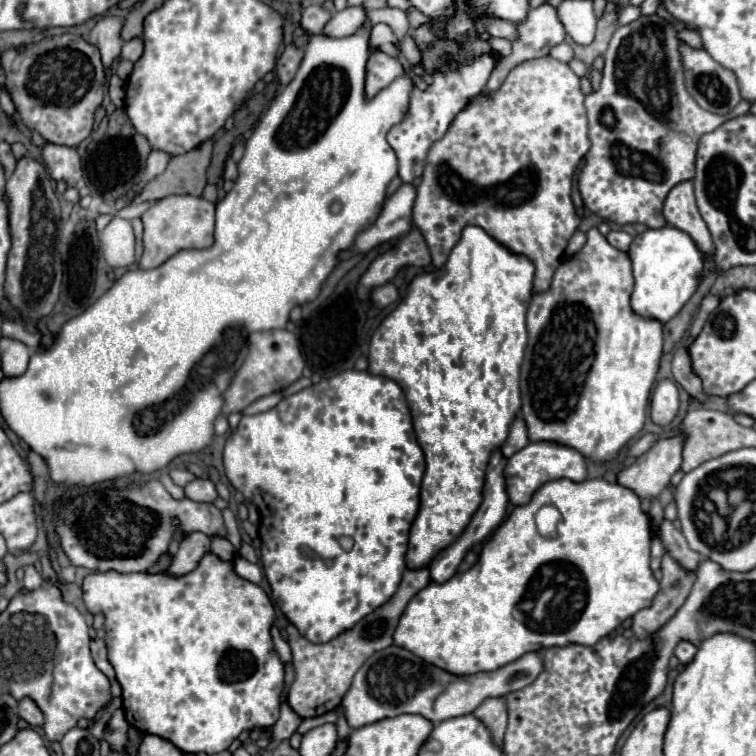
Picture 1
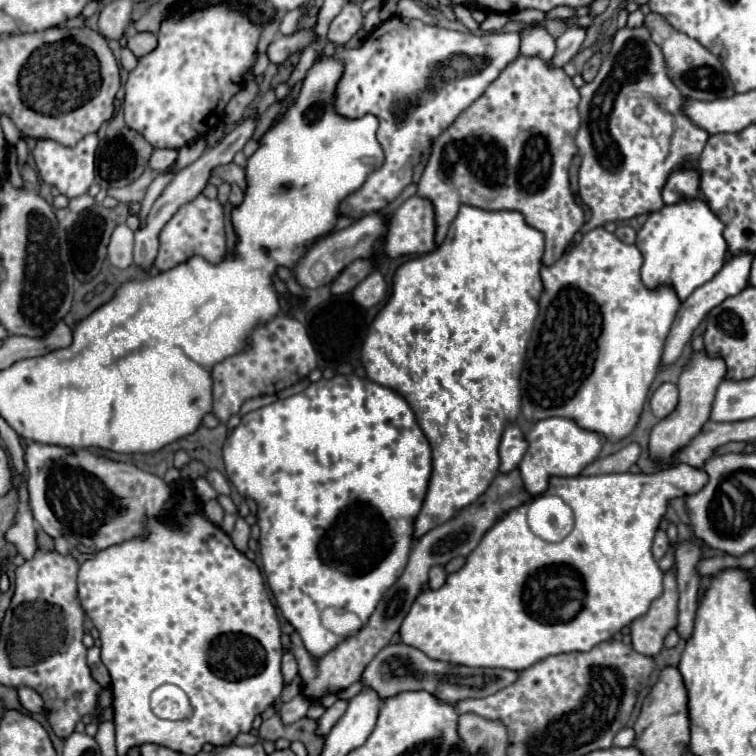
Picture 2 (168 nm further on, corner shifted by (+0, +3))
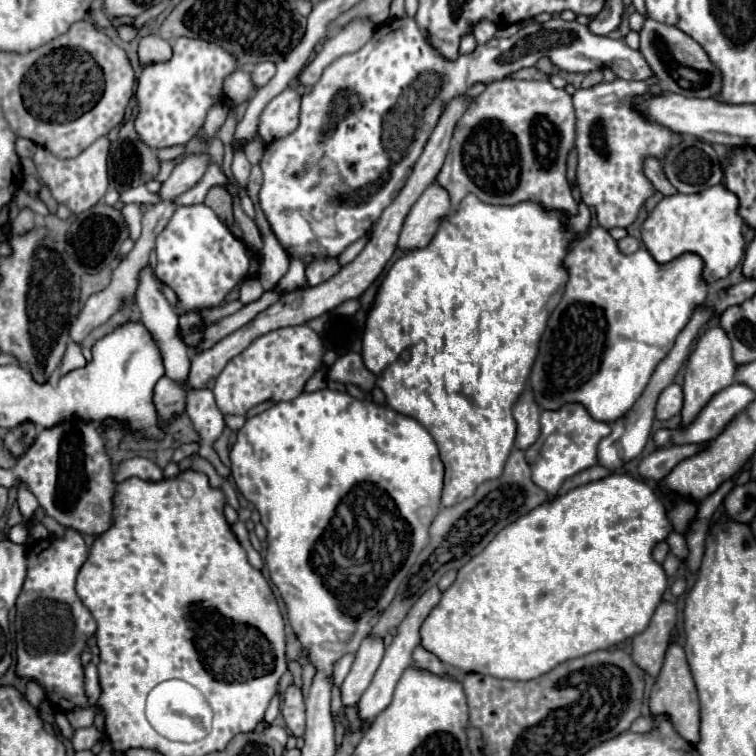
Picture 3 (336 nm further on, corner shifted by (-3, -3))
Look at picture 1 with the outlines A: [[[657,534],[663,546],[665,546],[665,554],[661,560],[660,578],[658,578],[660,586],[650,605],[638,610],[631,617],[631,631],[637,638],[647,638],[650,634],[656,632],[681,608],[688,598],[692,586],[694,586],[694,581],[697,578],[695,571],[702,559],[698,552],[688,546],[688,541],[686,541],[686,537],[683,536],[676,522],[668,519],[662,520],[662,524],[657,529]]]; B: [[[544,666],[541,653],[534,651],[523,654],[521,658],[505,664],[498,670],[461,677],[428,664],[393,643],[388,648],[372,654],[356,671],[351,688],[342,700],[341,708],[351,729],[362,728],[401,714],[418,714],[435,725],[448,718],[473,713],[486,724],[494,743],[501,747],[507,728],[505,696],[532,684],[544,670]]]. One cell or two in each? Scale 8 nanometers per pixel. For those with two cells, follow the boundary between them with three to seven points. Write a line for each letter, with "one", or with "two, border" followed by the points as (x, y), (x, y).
A: two, border (665, 549), (683, 567), (695, 570)
B: two, border (504, 697), (501, 695), (486, 697), (473, 712)

